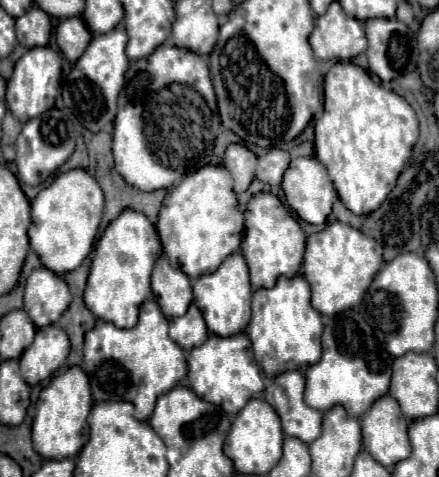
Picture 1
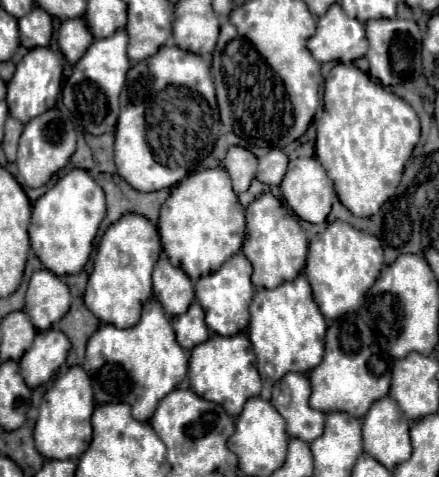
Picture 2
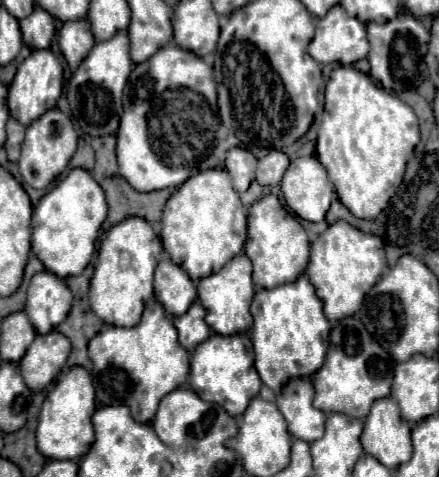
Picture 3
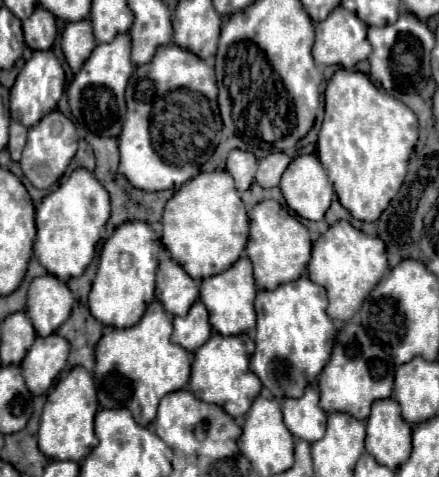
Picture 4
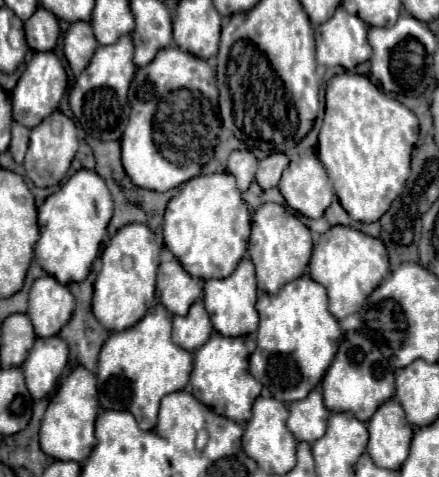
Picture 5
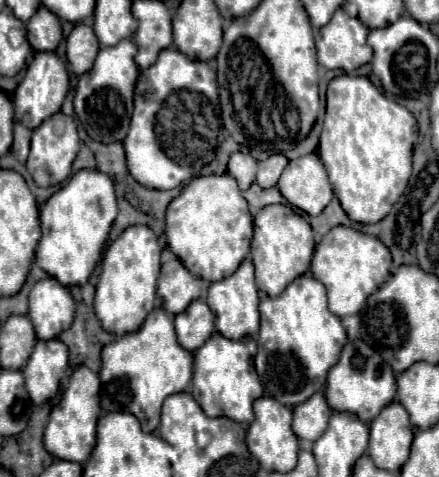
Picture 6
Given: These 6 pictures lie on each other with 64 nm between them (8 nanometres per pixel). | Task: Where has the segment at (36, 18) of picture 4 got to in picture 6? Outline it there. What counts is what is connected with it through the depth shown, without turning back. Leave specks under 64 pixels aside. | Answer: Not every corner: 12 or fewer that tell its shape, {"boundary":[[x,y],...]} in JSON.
{"boundary":[[40,6],[26,22],[28,42],[36,52],[56,50],[62,24]]}

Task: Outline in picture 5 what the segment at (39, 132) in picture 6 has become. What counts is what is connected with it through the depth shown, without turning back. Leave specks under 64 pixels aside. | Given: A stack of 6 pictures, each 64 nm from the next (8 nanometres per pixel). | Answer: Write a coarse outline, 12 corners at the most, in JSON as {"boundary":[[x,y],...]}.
{"boundary":[[62,112],[30,134],[28,178],[40,188],[68,174],[78,150],[74,122]]}

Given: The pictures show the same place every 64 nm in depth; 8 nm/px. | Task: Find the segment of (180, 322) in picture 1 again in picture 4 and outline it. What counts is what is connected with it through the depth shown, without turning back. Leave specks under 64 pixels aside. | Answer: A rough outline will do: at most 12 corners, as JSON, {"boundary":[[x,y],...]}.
{"boundary":[[200,300],[174,318],[172,342],[190,352],[212,334]]}

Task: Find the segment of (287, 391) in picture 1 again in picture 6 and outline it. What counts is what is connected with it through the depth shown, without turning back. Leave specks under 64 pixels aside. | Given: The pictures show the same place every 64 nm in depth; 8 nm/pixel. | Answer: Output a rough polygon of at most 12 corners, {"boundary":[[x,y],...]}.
{"boundary":[[324,394],[294,408],[292,430],[314,442],[324,434],[332,408]]}

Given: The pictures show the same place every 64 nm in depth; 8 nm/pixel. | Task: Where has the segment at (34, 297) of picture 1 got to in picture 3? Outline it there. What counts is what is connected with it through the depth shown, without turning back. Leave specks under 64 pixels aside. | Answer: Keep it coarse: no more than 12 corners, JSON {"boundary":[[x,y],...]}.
{"boundary":[[52,272],[34,274],[24,312],[38,334],[68,316],[72,292]]}

